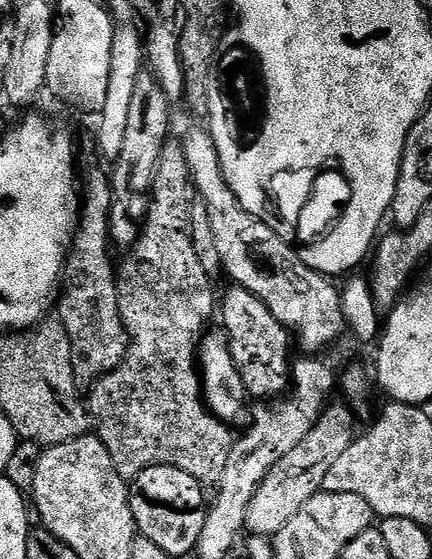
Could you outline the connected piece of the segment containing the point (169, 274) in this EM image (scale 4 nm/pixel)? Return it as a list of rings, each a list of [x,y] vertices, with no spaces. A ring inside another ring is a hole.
[[[169,141],[164,145],[157,163],[157,170],[153,175],[151,182],[147,213],[143,218],[140,226],[136,244],[132,248],[131,254],[123,263],[118,266],[118,281],[117,281],[117,304],[120,307],[121,321],[126,329],[126,332],[131,340],[129,350],[125,352],[125,359],[115,370],[110,371],[107,375],[102,375],[100,379],[92,384],[89,399],[87,395],[87,410],[91,416],[92,422],[95,424],[95,434],[98,439],[103,441],[103,445],[107,445],[107,453],[111,453],[111,461],[115,465],[115,469],[126,481],[131,481],[139,473],[143,473],[143,469],[154,467],[155,465],[171,465],[175,469],[183,469],[183,473],[193,476],[194,479],[204,480],[204,475],[213,475],[220,477],[225,471],[227,465],[227,457],[229,451],[233,448],[235,435],[228,431],[226,424],[218,419],[212,411],[209,410],[203,398],[203,379],[198,373],[199,369],[199,346],[202,337],[204,336],[205,322],[209,318],[214,318],[217,307],[217,297],[213,295],[213,287],[209,281],[207,271],[197,255],[197,251],[193,245],[191,235],[189,233],[189,213],[188,204],[191,197],[194,196],[193,180],[190,177],[190,171],[187,169],[186,157],[182,153],[180,142]]]

